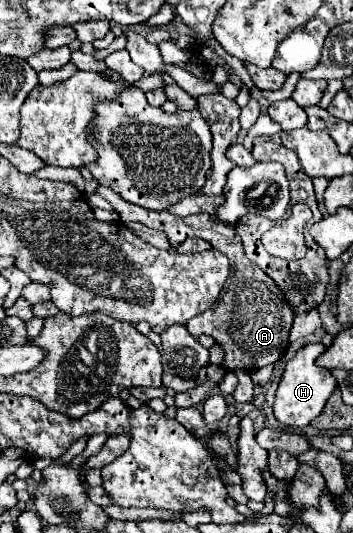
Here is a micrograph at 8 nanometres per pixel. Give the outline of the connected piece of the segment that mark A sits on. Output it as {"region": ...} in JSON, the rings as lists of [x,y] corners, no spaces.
{"region":[[[101,184],[97,186],[95,194],[109,200],[109,204],[121,214],[121,222],[123,220],[125,220],[125,224],[141,222],[149,228],[167,232],[171,246],[179,246],[181,238],[187,238],[187,236],[203,236],[207,242],[211,242],[211,246],[215,250],[223,252],[229,258],[231,274],[221,290],[221,296],[217,298],[217,304],[213,304],[213,308],[201,312],[199,316],[195,316],[187,322],[187,330],[193,336],[209,334],[215,338],[215,342],[219,342],[225,348],[225,362],[223,362],[225,370],[235,370],[235,368],[257,370],[267,364],[275,364],[283,356],[285,346],[287,346],[287,336],[289,336],[289,330],[293,324],[293,310],[287,306],[287,302],[285,302],[281,290],[275,286],[275,282],[261,268],[257,268],[257,264],[249,262],[235,228],[221,224],[221,222],[213,220],[213,216],[205,216],[205,214],[177,218],[171,212],[145,210],[141,206],[125,202],[119,194],[115,194],[111,188],[101,186]]]}

